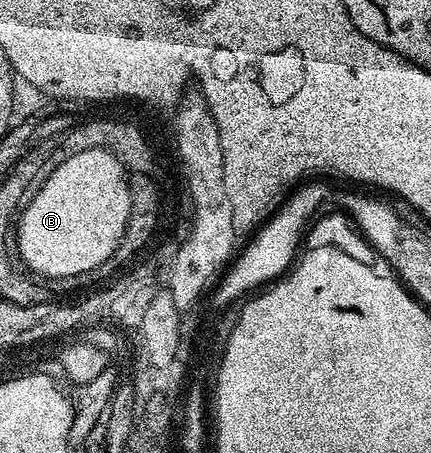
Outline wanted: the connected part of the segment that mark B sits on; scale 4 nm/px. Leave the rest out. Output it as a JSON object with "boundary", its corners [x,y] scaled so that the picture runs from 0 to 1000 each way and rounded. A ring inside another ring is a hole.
{"boundary":[[[251,329],[188,333],[151,351],[60,446],[39,488],[42,574],[93,614],[190,614],[262,563],[302,481],[304,402],[283,360]]]}

